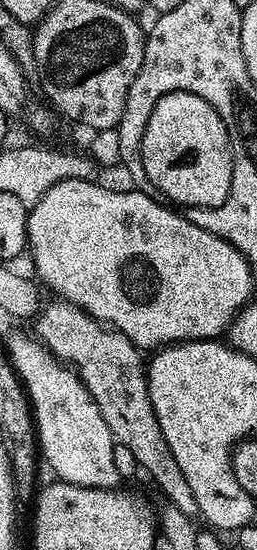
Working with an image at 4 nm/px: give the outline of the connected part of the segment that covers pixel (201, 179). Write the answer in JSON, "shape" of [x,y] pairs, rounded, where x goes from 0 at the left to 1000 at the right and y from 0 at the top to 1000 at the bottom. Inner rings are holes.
{"shape":[[[658,167],[611,182],[549,256],[549,289],[588,338],[700,376],[833,380],[895,353],[911,302],[895,247],[860,205],[770,169]]]}

